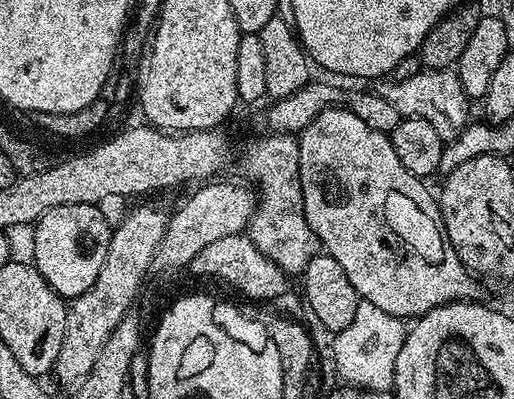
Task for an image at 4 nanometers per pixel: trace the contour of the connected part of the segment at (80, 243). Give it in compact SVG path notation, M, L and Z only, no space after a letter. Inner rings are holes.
M96 203L55 205L55 209L47 209L32 228L31 262L39 269L47 285L51 285L51 289L55 289L55 293L66 301L87 293L87 289L95 285L95 277L99 277L103 261L107 261L111 223L105 220L101 210Z

